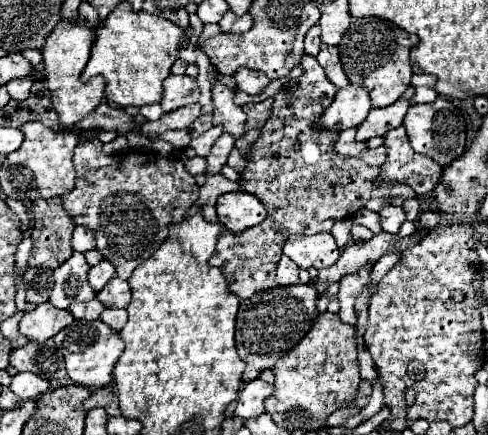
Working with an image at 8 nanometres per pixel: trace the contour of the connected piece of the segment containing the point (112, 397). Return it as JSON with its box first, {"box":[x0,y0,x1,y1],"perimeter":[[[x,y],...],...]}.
{"box":[84,385,120,417],"perimeter":[[[106,385],[102,389],[96,389],[86,401],[84,401],[84,409],[90,411],[90,409],[96,409],[96,407],[102,407],[106,409],[106,413],[110,417],[120,417],[120,407],[118,407],[118,395],[114,393],[112,385]]]}

